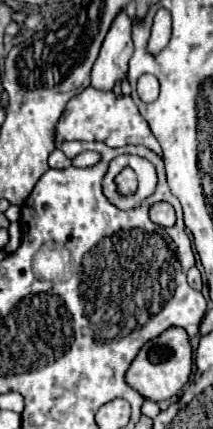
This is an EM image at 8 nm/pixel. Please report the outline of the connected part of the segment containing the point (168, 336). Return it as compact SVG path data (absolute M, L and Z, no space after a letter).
M167 329L153 341L147 341L137 357L133 359L125 381L129 387L133 387L137 393L141 393L145 399L151 399L155 403L173 397L191 375L191 363L193 363L193 351L187 339L187 333L183 329Z

